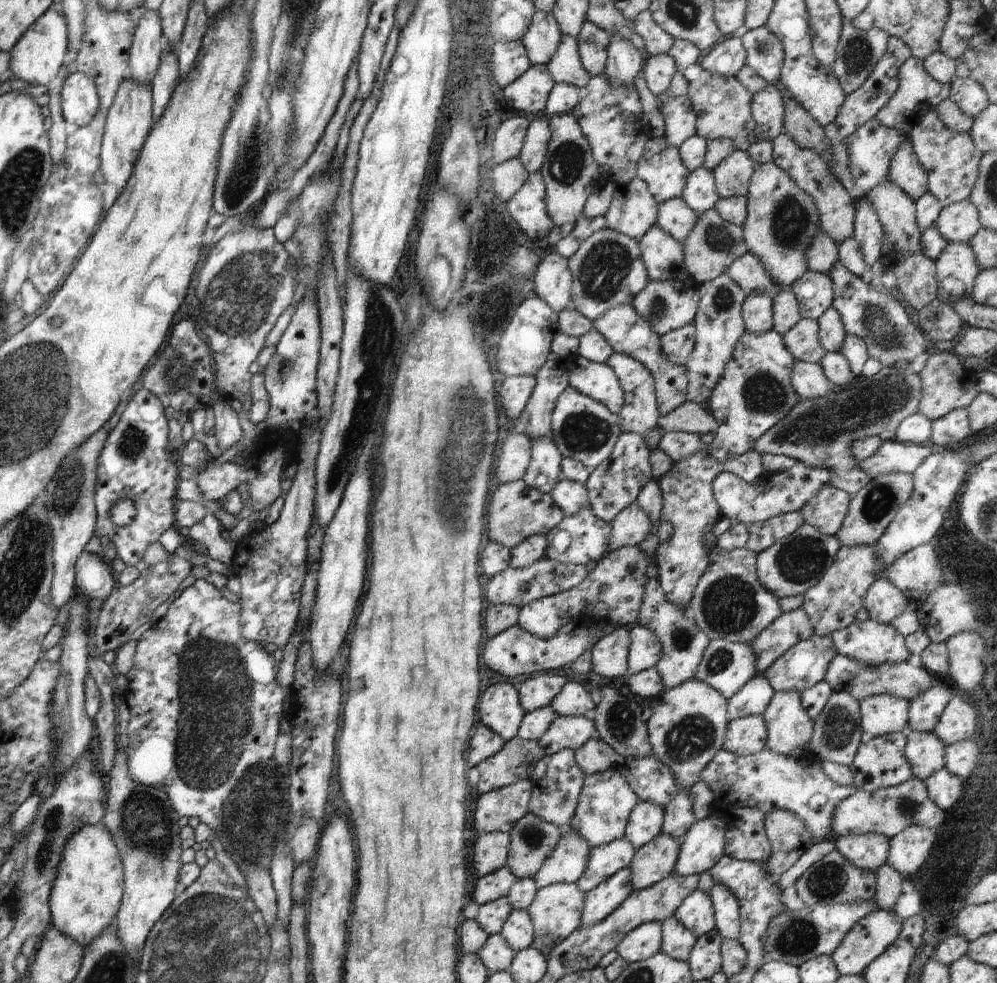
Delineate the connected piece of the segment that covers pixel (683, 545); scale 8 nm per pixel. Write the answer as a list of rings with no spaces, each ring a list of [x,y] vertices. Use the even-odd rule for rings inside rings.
[[[703,444],[703,448],[697,453],[694,453],[683,461],[673,463],[672,468],[657,481],[663,498],[660,520],[669,522],[673,526],[674,532],[671,539],[658,545],[654,562],[657,563],[658,578],[665,594],[665,600],[676,608],[685,610],[686,606],[690,604],[700,577],[706,572],[706,568],[709,567],[710,550],[708,550],[705,544],[705,536],[708,533],[712,533],[712,528],[723,517],[719,504],[713,495],[714,477],[718,476],[718,473],[728,471],[738,476],[740,480],[752,484],[760,475],[764,474],[761,456],[756,451],[748,451],[735,458],[728,458],[724,462],[718,462],[709,453],[709,446]]]

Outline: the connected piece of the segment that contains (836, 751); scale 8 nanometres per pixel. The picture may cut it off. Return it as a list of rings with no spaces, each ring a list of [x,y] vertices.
[[[833,691],[826,706],[814,720],[813,735],[809,742],[810,755],[820,762],[830,761],[849,768],[862,740],[861,708],[848,691]]]

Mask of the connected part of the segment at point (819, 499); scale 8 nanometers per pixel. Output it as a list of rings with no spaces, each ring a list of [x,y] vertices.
[[[826,485],[801,508],[800,514],[822,534],[835,535],[847,514],[850,499],[847,492]]]

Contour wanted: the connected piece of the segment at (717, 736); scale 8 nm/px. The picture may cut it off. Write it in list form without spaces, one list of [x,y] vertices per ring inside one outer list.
[[[696,679],[662,691],[651,703],[652,716],[646,722],[653,756],[665,764],[684,789],[699,780],[703,768],[723,748],[728,728],[728,699]]]

